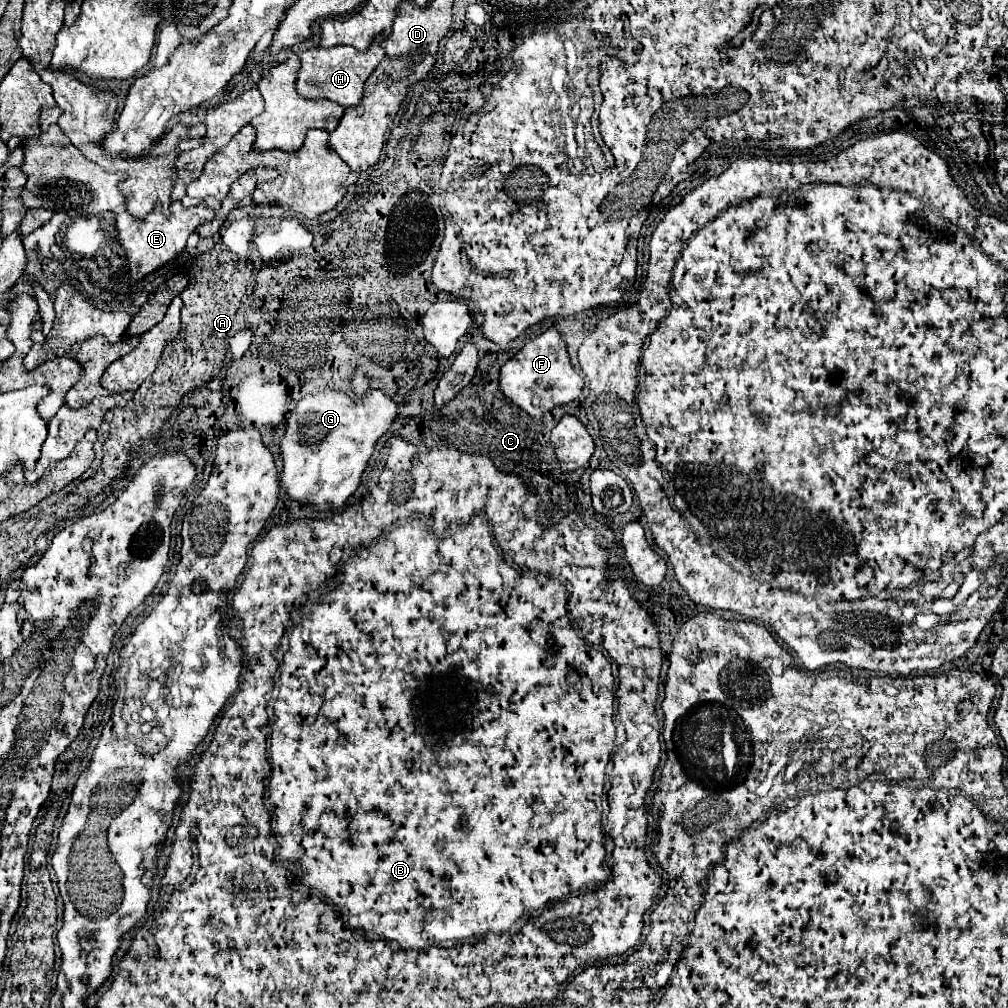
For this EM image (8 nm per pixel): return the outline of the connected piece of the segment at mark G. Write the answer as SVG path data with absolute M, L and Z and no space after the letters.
M379 389L359 399L343 391L323 391L303 397L295 413L287 419L287 431L281 441L281 485L287 489L289 497L319 509L341 507L359 487L375 443L397 419L397 411L399 405Z

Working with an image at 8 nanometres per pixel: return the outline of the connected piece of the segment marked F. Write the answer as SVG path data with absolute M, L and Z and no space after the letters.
M551 327L537 339L529 341L523 349L519 349L517 355L501 367L499 387L505 393L505 397L517 403L525 413L529 413L531 417L543 417L545 411L575 401L581 395L583 379L575 373L559 331Z

